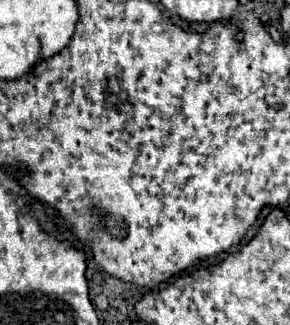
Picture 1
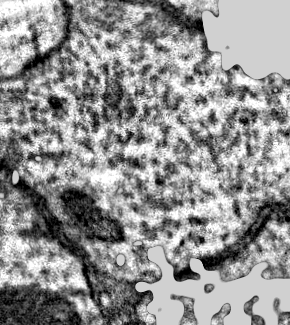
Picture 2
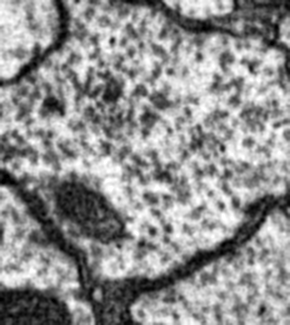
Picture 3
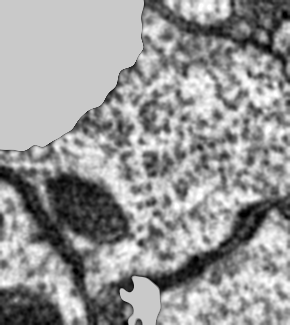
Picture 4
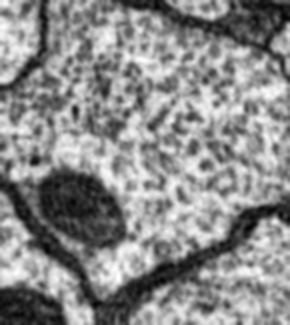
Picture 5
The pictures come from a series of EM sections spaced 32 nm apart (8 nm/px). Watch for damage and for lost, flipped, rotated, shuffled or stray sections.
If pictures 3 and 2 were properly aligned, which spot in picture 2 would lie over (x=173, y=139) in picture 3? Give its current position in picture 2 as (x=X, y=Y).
(x=171, y=140)

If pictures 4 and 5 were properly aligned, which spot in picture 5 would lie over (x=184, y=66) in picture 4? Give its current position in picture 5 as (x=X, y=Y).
(x=181, y=61)

